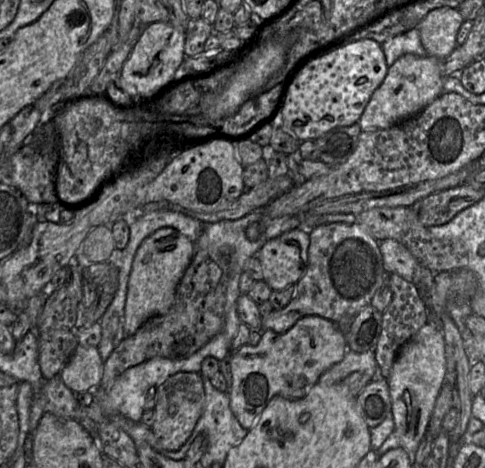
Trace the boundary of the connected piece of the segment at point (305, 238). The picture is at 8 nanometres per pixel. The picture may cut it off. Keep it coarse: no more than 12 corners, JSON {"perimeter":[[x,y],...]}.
{"perimeter":[[298,227],[257,253],[274,291],[296,285],[308,266],[309,230]]}

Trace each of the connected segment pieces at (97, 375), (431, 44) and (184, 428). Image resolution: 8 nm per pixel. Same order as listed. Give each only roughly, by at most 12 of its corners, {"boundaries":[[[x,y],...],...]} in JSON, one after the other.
{"boundaries":[[[78,344],[60,372],[74,393],[94,390],[104,369],[98,346]],[[457,9],[431,10],[417,26],[427,55],[448,57],[463,22]],[[200,372],[157,387],[151,429],[164,449],[184,445],[203,412]]]}

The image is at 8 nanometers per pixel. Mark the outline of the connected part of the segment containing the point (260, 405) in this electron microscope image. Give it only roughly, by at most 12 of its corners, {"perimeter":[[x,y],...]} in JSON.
{"perimeter":[[302,317],[232,353],[230,407],[251,429],[301,378],[308,394],[348,343]]}

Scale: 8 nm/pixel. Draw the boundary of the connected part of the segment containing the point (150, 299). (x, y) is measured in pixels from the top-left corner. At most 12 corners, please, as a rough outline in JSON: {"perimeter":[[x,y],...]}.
{"perimeter":[[171,227],[142,241],[125,337],[168,313],[195,243]]}

